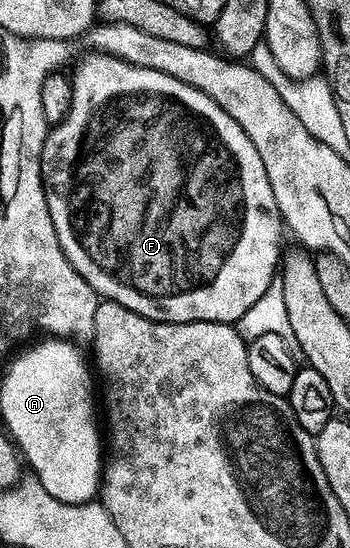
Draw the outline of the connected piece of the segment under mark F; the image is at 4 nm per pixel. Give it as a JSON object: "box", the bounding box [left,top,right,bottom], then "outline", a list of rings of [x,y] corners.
{"box":[41,77,283,323],"outline":[[[174,77],[170,81],[71,81],[71,91],[73,91],[73,98],[69,101],[69,110],[66,111],[65,118],[54,129],[52,126],[46,132],[43,151],[41,152],[41,181],[45,185],[47,211],[51,215],[51,223],[55,223],[55,233],[59,235],[59,243],[63,247],[69,262],[85,276],[90,287],[96,291],[98,298],[115,301],[152,321],[174,321],[175,323],[223,321],[236,323],[260,299],[263,291],[267,291],[269,284],[275,280],[275,274],[279,269],[279,258],[283,253],[283,248],[281,249],[281,233],[283,234],[281,213],[277,209],[275,195],[271,191],[271,183],[267,179],[267,171],[263,167],[263,159],[259,159],[259,151],[255,151],[255,147],[251,143],[251,139],[247,139],[243,127],[239,127],[239,123],[235,123],[235,119],[231,119],[231,115],[227,115],[227,111],[223,111],[223,107],[219,107],[219,103],[215,103],[203,91],[199,91]]]}

